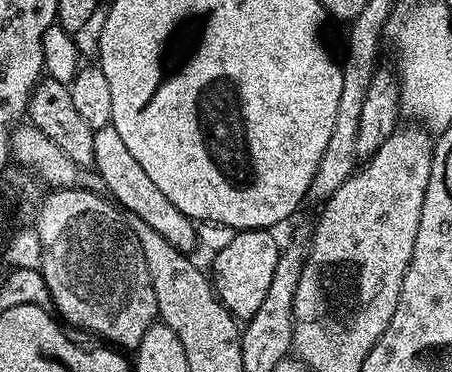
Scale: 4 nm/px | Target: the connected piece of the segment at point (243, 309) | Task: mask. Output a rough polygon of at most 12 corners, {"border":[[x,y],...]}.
{"border":[[267,228],[234,231],[211,268],[213,291],[253,316],[282,245]]}

